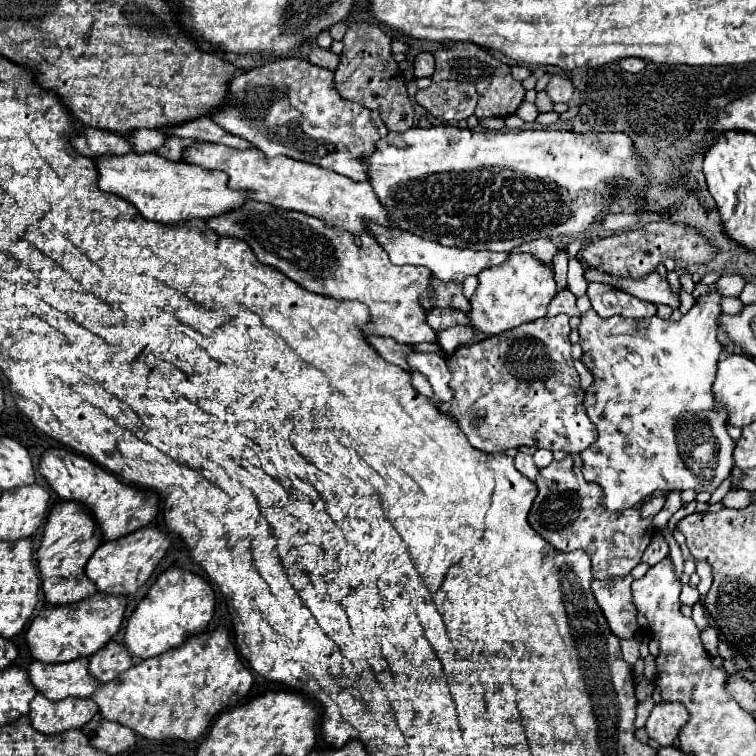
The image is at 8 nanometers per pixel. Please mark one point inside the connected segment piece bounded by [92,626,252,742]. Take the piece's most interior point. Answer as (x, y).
(176, 695)

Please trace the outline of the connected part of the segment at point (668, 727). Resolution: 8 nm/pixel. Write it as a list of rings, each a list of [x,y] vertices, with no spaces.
[[[660,702],[654,706],[648,722],[646,732],[654,738],[660,746],[670,746],[680,732],[680,726],[688,720],[688,712],[680,702]]]

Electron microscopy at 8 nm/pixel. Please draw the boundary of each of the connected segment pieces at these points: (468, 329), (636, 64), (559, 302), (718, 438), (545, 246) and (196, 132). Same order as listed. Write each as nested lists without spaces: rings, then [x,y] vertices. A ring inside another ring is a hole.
[[[452,326],[448,330],[438,332],[438,342],[446,354],[452,354],[458,346],[472,342],[472,338],[474,338],[472,326]]]
[[[622,58],[622,60],[620,60],[620,66],[622,66],[626,72],[636,74],[636,72],[642,72],[642,70],[646,68],[646,62],[640,60],[640,58]]]
[[[560,290],[556,294],[556,298],[552,300],[550,308],[548,308],[548,314],[554,316],[554,314],[568,314],[568,316],[580,316],[578,308],[576,308],[576,296],[570,292],[570,290]]]
[[[718,292],[698,298],[680,322],[662,320],[658,316],[644,320],[612,316],[604,320],[594,308],[582,314],[578,330],[584,354],[580,360],[594,376],[592,388],[584,394],[584,408],[598,430],[598,440],[586,448],[580,458],[584,478],[602,488],[602,506],[606,510],[634,508],[654,490],[672,492],[692,488],[696,492],[714,492],[734,468],[732,450],[736,442],[726,430],[728,412],[718,410],[716,400],[712,400],[712,384],[722,352],[716,338],[716,316],[720,316]]]
[[[538,238],[538,240],[532,240],[528,244],[522,244],[518,248],[514,248],[512,252],[526,252],[526,254],[532,254],[536,260],[548,264],[552,262],[552,256],[556,254],[556,244],[550,240],[550,238]]]
[[[196,118],[190,120],[188,124],[178,124],[176,128],[164,128],[162,130],[168,136],[182,136],[182,138],[192,138],[192,140],[200,140],[200,142],[216,142],[216,144],[224,144],[230,148],[252,148],[252,144],[248,144],[246,140],[228,134],[226,130],[222,130],[218,124],[214,124],[210,118]]]

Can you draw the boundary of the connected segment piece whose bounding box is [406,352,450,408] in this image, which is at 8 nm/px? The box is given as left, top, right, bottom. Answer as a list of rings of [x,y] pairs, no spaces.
[[[410,352],[406,356],[410,370],[420,372],[428,378],[436,400],[444,400],[444,408],[448,408],[450,404],[450,392],[448,392],[448,380],[450,380],[450,372],[446,368],[446,362],[440,354],[436,352]]]

